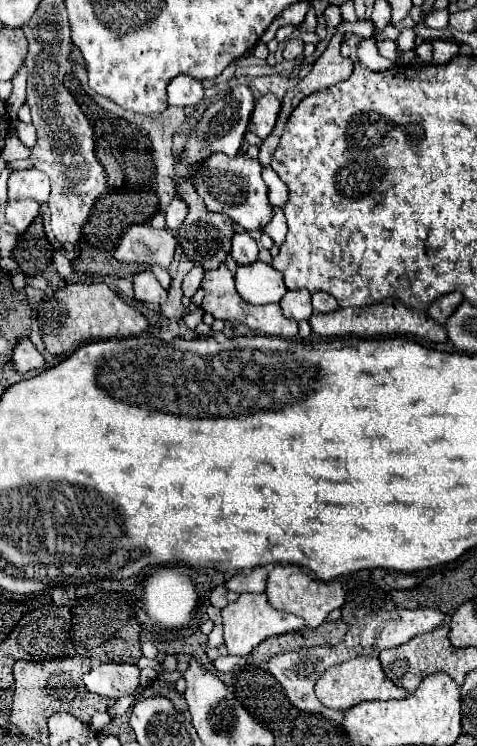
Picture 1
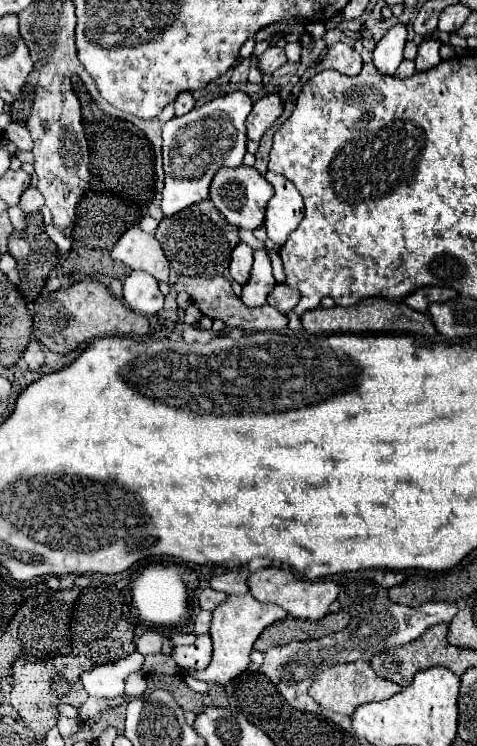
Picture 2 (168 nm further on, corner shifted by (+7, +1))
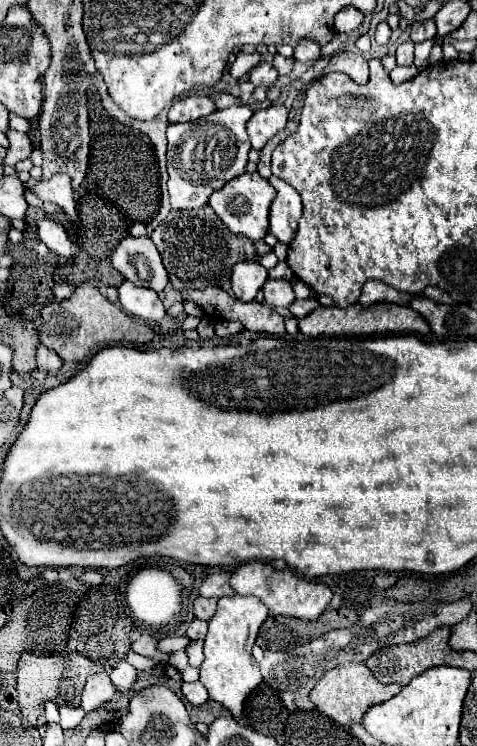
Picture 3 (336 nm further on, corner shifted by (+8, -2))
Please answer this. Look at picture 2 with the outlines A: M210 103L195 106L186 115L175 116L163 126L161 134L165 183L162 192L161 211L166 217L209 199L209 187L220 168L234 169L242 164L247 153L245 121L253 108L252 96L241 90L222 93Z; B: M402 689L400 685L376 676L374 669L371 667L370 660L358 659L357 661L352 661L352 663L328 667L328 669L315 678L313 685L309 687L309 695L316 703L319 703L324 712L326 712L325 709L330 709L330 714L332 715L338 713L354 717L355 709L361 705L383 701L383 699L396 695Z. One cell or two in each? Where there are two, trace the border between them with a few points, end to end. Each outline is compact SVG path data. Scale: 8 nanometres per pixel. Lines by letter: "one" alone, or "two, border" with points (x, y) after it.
A: one
B: one

